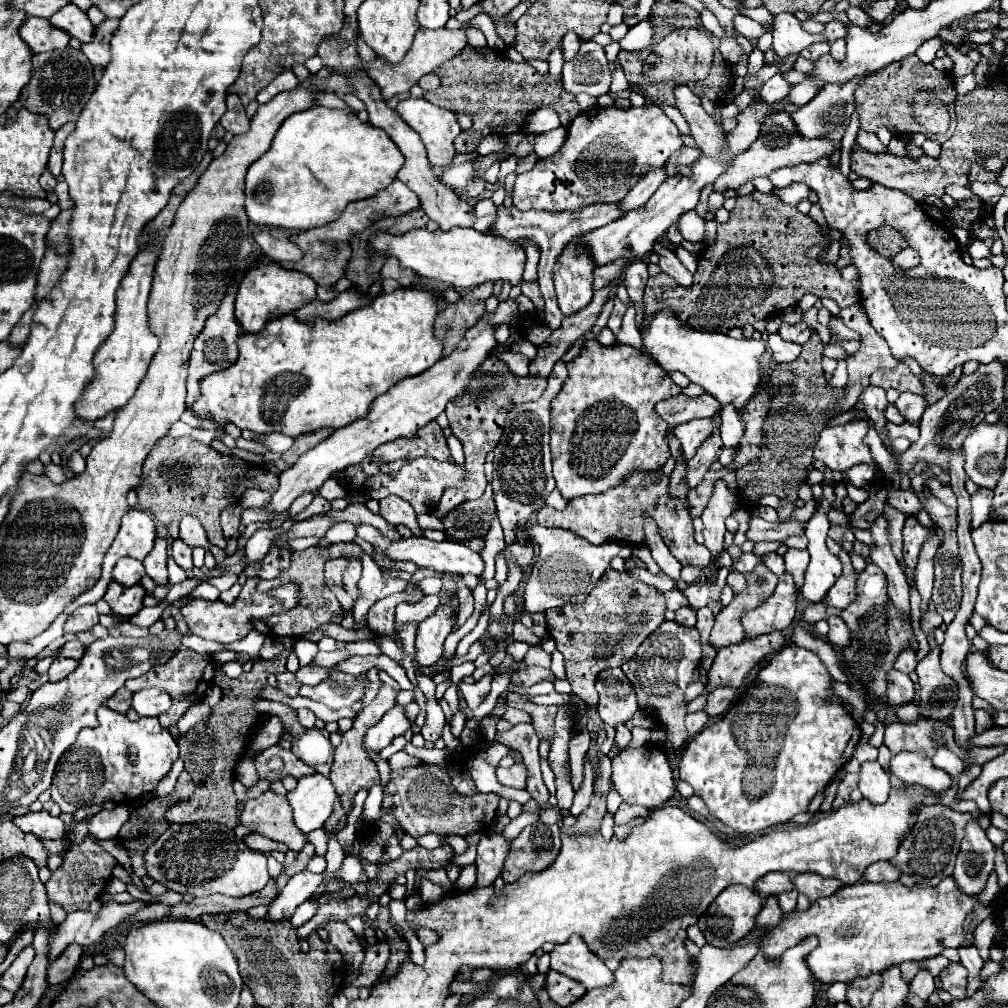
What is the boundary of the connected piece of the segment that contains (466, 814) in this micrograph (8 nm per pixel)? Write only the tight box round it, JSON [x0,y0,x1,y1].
[383,764,499,838]

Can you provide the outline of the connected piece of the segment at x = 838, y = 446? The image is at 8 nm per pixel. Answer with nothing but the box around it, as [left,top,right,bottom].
[815,420,871,472]

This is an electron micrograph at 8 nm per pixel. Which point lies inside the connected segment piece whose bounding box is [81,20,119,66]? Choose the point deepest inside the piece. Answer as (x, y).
(97, 50)

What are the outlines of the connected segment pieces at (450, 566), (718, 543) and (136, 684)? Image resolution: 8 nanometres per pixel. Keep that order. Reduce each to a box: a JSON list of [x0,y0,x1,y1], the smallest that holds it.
[[359,524,483,574],[701,480,739,556],[125,650,213,728]]

